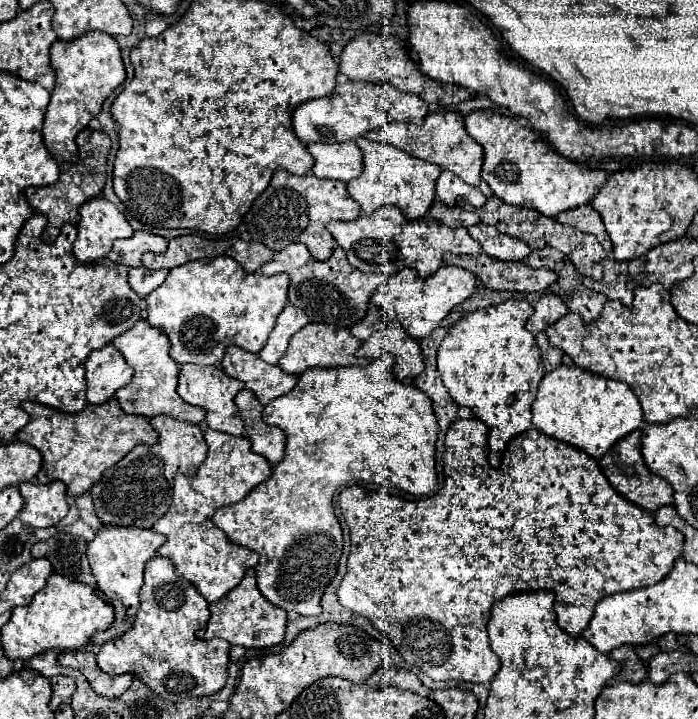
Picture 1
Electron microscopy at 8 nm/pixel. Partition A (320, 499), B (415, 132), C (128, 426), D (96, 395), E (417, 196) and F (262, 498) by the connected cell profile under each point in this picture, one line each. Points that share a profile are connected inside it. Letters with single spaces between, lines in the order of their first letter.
A F
B
C
D
E

